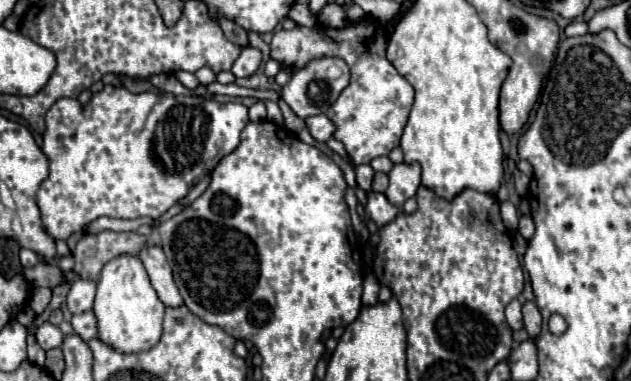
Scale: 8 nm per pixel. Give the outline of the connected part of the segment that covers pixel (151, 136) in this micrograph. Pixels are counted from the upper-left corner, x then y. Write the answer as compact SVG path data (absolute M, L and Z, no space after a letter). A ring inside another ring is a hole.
M106 85L100 93L94 93L88 105L80 105L78 99L68 99L68 97L56 101L50 107L50 111L46 113L46 131L44 131L44 145L42 145L42 151L46 153L48 161L50 161L50 175L42 181L38 195L36 195L36 203L42 213L42 223L48 231L48 235L52 239L68 239L72 233L82 231L88 223L92 223L94 219L98 219L102 215L118 217L118 219L138 219L138 217L162 215L178 199L182 199L190 187L200 183L224 155L228 155L230 151L236 149L236 145L240 143L240 131L246 127L246 123L248 123L248 107L244 107L242 103L218 103L214 99L204 99L204 97L184 97L184 95L166 95L166 93L132 95L128 89L124 89L124 87L118 89L112 85ZM150 97L158 97L152 109L150 109Z

